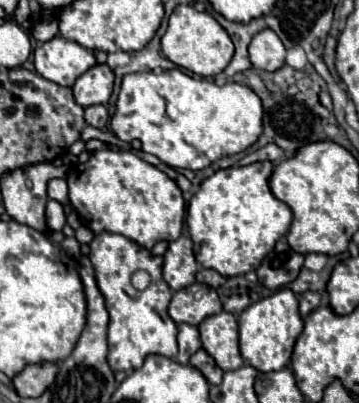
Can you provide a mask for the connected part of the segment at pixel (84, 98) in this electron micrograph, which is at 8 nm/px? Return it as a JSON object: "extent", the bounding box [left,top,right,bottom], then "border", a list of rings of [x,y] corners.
{"extent":[73,63,115,107],"border":[[[97,63],[89,71],[85,71],[73,85],[75,101],[83,107],[107,103],[113,91],[115,73],[107,63]]]}

